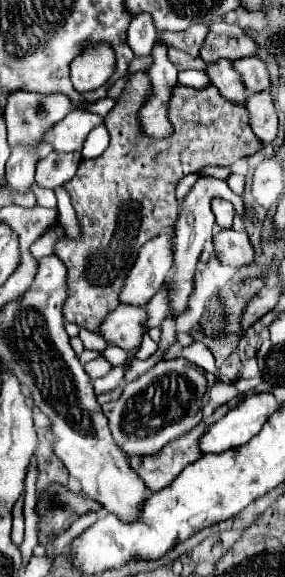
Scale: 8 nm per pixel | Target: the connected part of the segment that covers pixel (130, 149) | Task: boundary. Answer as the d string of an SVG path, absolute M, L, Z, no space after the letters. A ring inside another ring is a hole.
M145 71L129 77L115 107L104 118L110 136L105 153L97 159L83 159L77 175L63 183L81 229L77 239L65 235L55 243L55 255L67 267L69 295L63 317L89 331L97 331L105 315L119 305L121 285L141 245L175 225L179 209L175 199L177 181L207 165L227 167L261 149L259 139L249 127L245 107L223 99L213 85L205 89L177 85L169 103L169 121L175 125L173 135L161 141L145 137L139 131L137 111L149 91L151 83Z

